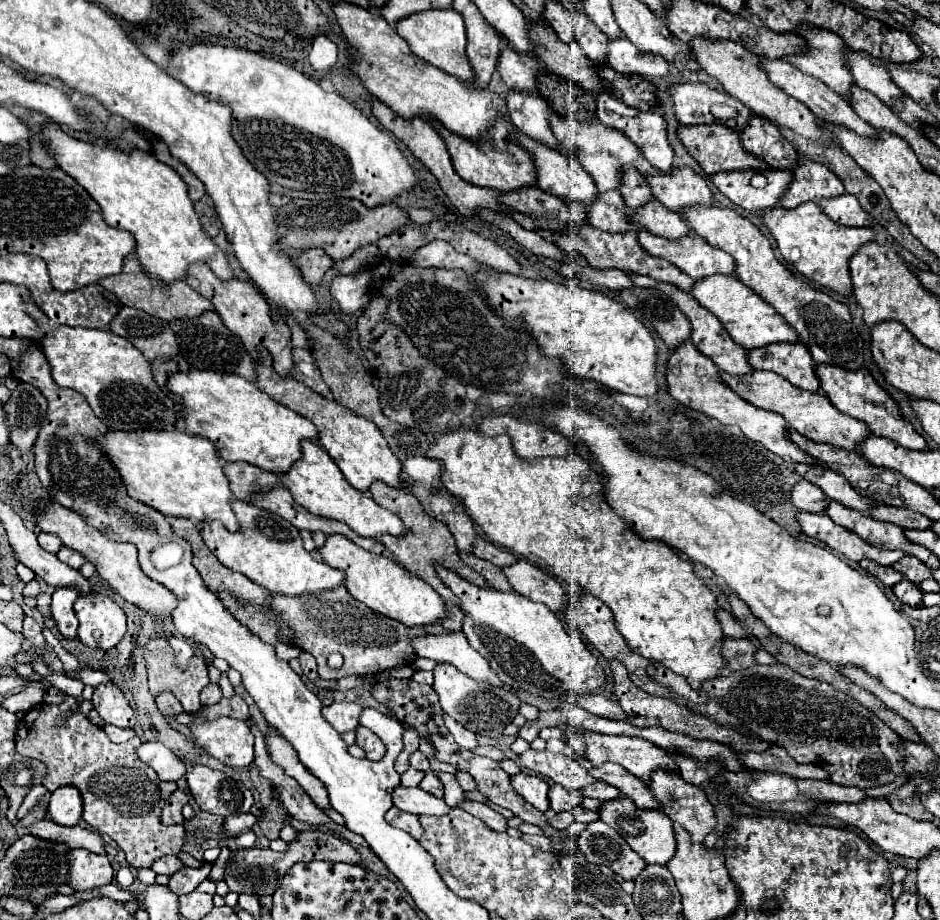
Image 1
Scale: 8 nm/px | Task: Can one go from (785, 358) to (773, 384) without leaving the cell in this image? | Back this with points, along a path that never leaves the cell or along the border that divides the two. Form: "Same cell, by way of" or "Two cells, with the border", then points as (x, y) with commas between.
Two cells, with the border (753, 369), (774, 371), (774, 373), (781, 375), (786, 381), (800, 389), (812, 391), (812, 393), (820, 391)

